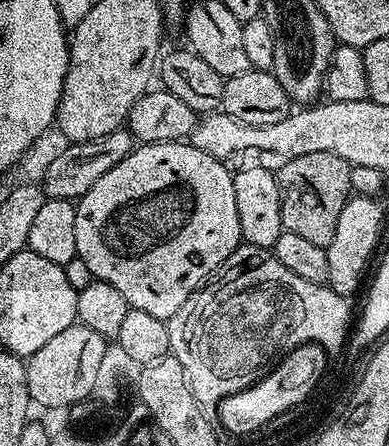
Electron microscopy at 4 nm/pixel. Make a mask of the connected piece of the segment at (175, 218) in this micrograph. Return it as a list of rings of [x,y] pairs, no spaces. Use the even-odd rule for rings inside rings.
[[[186,141],[139,144],[76,201],[77,256],[88,263],[95,279],[116,287],[129,308],[148,311],[164,322],[225,266],[241,244],[234,174]]]

